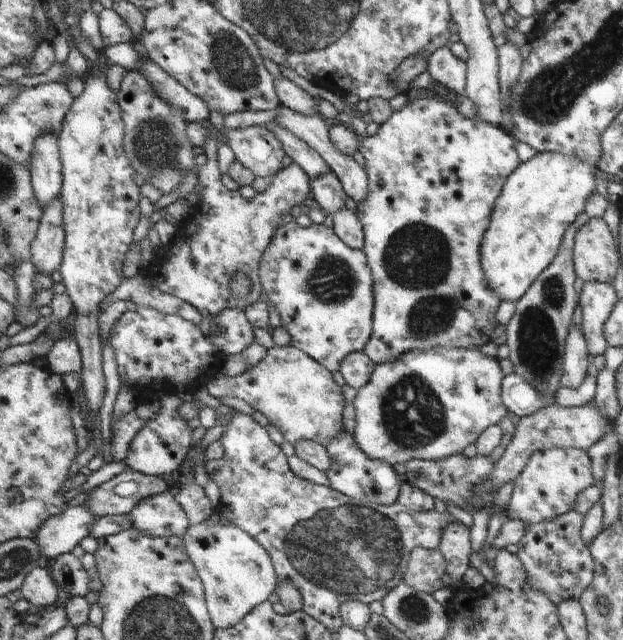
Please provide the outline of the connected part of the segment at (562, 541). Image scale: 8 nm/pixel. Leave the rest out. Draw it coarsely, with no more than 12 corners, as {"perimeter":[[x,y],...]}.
{"perimeter":[[572,510],[512,548],[530,590],[556,606],[594,578]]}

